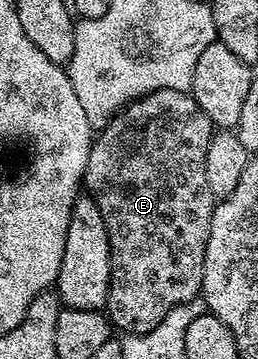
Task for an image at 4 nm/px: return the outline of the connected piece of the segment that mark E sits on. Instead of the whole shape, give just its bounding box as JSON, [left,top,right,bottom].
[82,89,216,335]

